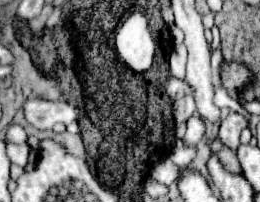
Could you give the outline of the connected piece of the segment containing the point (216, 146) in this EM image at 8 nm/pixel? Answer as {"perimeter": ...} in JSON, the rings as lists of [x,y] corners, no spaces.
{"perimeter":[[[214,134],[212,138],[210,138],[210,152],[222,162],[222,168],[226,170],[226,172],[230,172],[230,174],[242,174],[242,166],[240,166],[240,162],[238,162],[238,158],[236,158],[236,154],[218,138],[218,134]]]}

